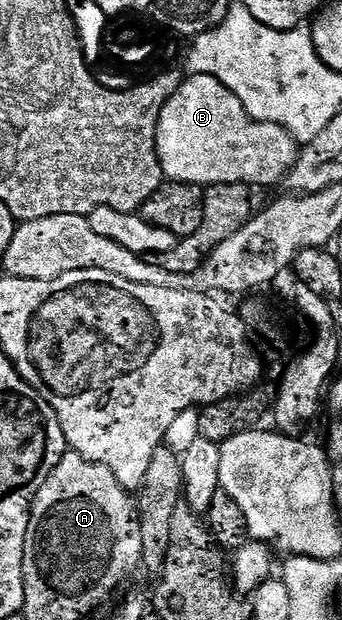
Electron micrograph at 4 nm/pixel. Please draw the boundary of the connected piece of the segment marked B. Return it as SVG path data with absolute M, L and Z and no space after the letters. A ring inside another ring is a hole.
M193 76L181 79L178 90L162 106L156 131L156 153L165 177L178 184L276 184L285 179L296 165L298 142L282 126L274 122L251 120L238 98L218 78Z

